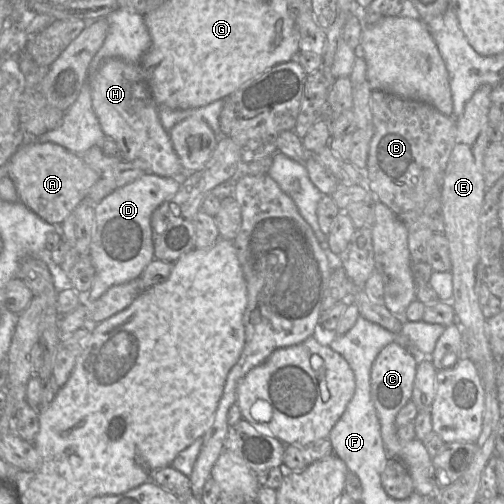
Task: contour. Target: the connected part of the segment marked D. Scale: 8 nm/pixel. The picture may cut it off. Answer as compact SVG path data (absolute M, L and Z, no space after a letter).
M145 173L135 181L117 188L95 205L90 256L96 273L89 291L90 300L97 300L112 286L140 277L155 259L152 214L163 202L171 199L179 188L180 181L177 178Z

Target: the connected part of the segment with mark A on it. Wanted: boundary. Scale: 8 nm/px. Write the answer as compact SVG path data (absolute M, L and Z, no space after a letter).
M35 140L25 142L18 148L8 161L8 169L19 201L54 225L61 225L101 177L101 172L87 164L83 155L52 142Z

